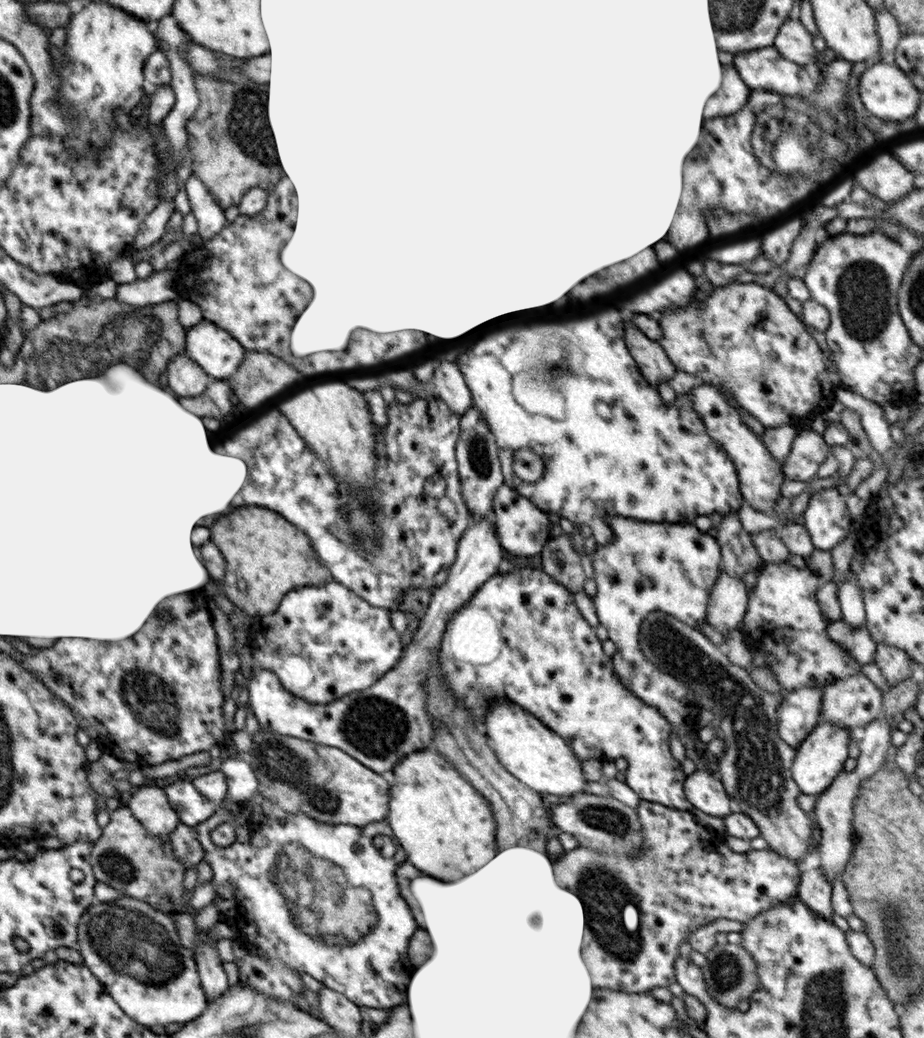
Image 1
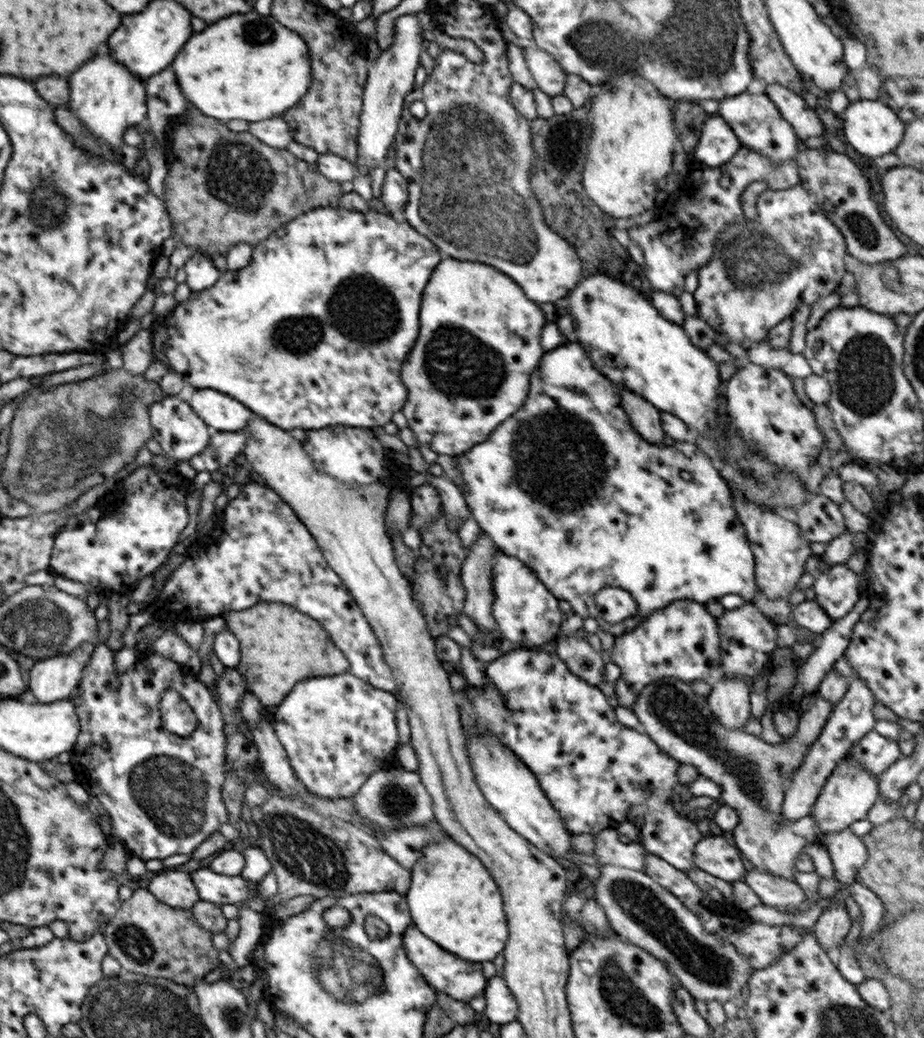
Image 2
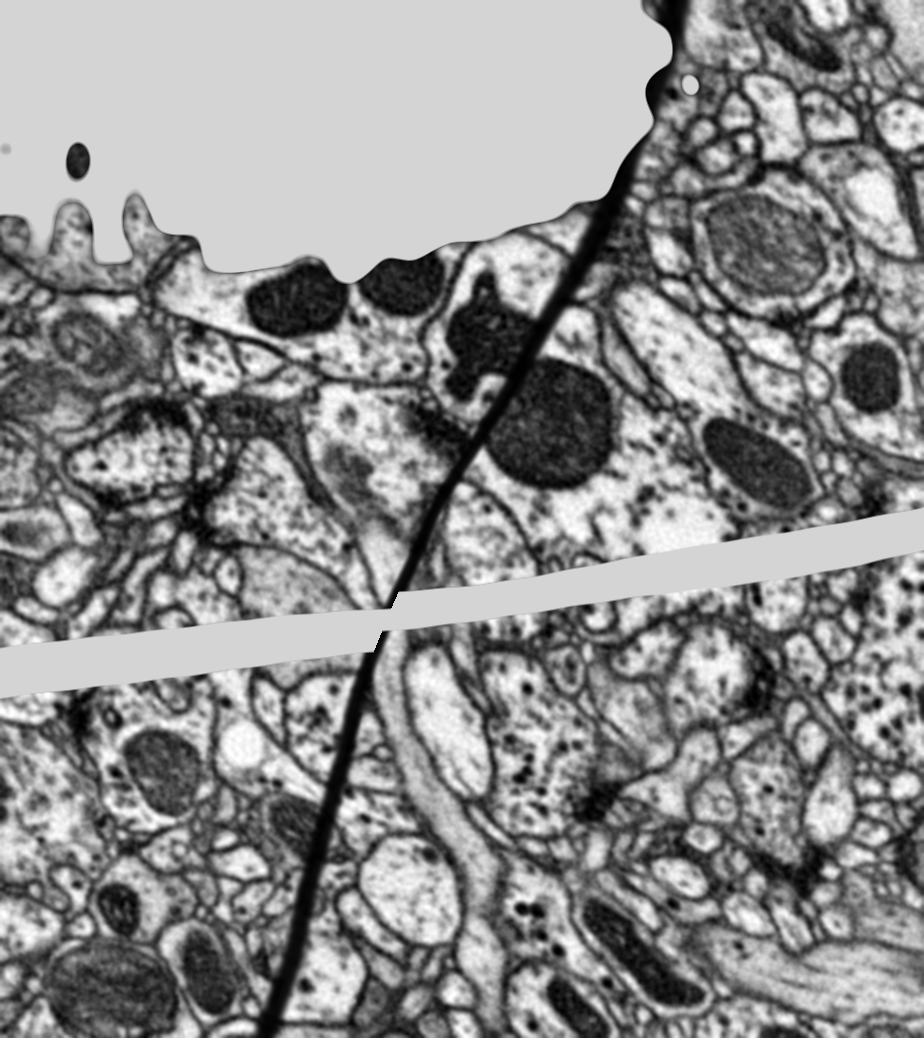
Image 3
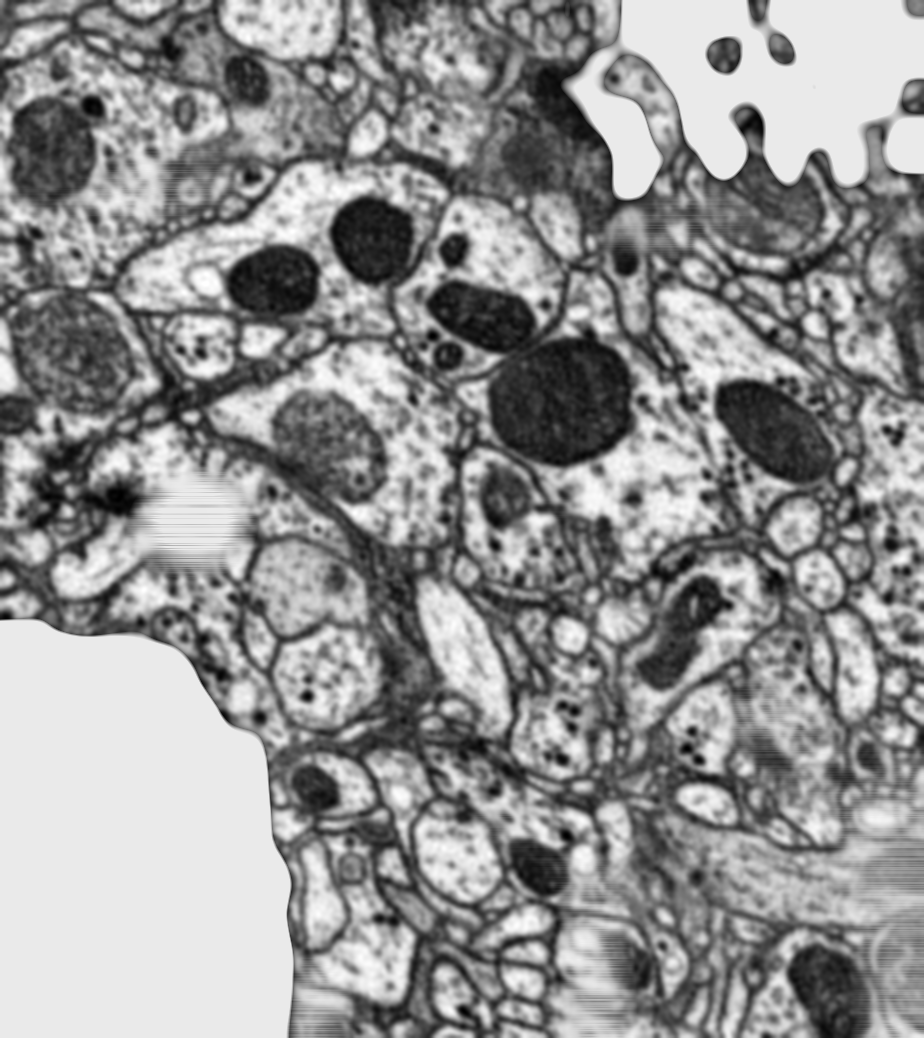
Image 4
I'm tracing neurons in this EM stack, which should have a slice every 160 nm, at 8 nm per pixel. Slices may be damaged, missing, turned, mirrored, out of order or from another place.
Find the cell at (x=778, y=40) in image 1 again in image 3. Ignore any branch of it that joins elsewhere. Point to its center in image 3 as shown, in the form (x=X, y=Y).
(x=827, y=121)

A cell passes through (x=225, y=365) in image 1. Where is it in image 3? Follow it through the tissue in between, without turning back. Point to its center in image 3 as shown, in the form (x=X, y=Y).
(x=259, y=361)

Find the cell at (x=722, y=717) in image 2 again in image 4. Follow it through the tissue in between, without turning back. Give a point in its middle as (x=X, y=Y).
(x=704, y=728)

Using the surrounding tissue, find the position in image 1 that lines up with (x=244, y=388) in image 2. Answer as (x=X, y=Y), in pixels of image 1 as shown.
(x=256, y=336)

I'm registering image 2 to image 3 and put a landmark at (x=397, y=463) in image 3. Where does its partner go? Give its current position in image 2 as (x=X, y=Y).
(x=381, y=499)

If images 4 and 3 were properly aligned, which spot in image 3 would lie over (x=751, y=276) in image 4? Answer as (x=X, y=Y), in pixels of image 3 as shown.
(x=751, y=321)

